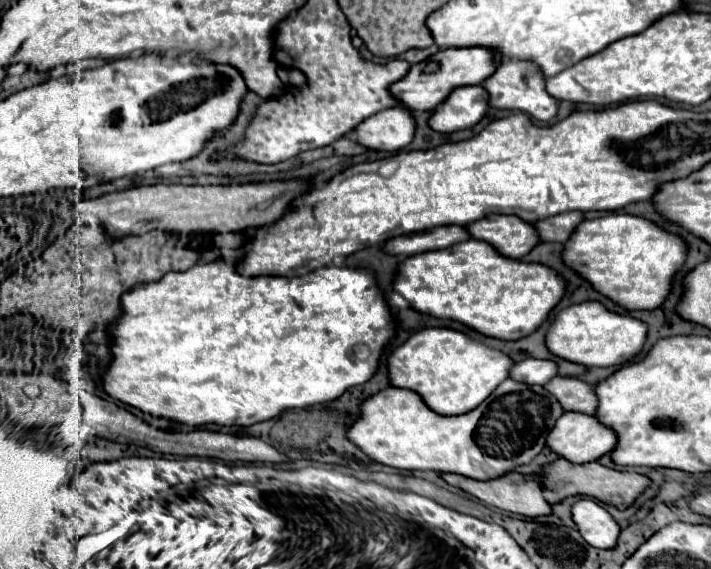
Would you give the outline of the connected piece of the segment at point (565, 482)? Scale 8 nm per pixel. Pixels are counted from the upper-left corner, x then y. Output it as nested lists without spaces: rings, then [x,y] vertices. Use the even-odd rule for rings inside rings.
[[[557,459],[551,465],[545,465],[541,469],[543,473],[543,491],[549,503],[559,503],[565,497],[573,497],[573,495],[587,495],[587,497],[595,497],[599,501],[605,501],[609,505],[615,505],[617,509],[627,509],[649,485],[651,479],[647,475],[641,473],[633,473],[633,471],[617,471],[611,467],[605,467],[597,461],[589,461],[589,463],[569,463],[567,459]]]

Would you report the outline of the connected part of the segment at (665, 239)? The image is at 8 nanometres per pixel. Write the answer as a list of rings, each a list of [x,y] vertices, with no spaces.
[[[611,213],[599,219],[583,221],[565,245],[563,261],[585,277],[599,293],[629,311],[657,309],[673,289],[673,277],[683,267],[689,255],[687,241],[665,231],[651,219]]]

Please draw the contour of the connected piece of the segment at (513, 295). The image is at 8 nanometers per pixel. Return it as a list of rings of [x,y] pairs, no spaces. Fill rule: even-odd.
[[[469,239],[455,243],[447,249],[437,249],[407,257],[399,265],[399,279],[395,281],[395,291],[399,291],[421,313],[439,319],[461,321],[487,337],[515,341],[531,335],[547,321],[549,313],[565,297],[567,281],[547,265],[509,259],[501,255],[497,249],[493,249],[489,243],[483,243],[481,239]]]

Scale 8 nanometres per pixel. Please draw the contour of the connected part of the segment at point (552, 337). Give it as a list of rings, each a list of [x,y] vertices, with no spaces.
[[[585,301],[563,309],[549,327],[547,347],[551,353],[587,367],[609,367],[631,361],[645,347],[649,325],[631,315],[609,311],[599,301]]]

